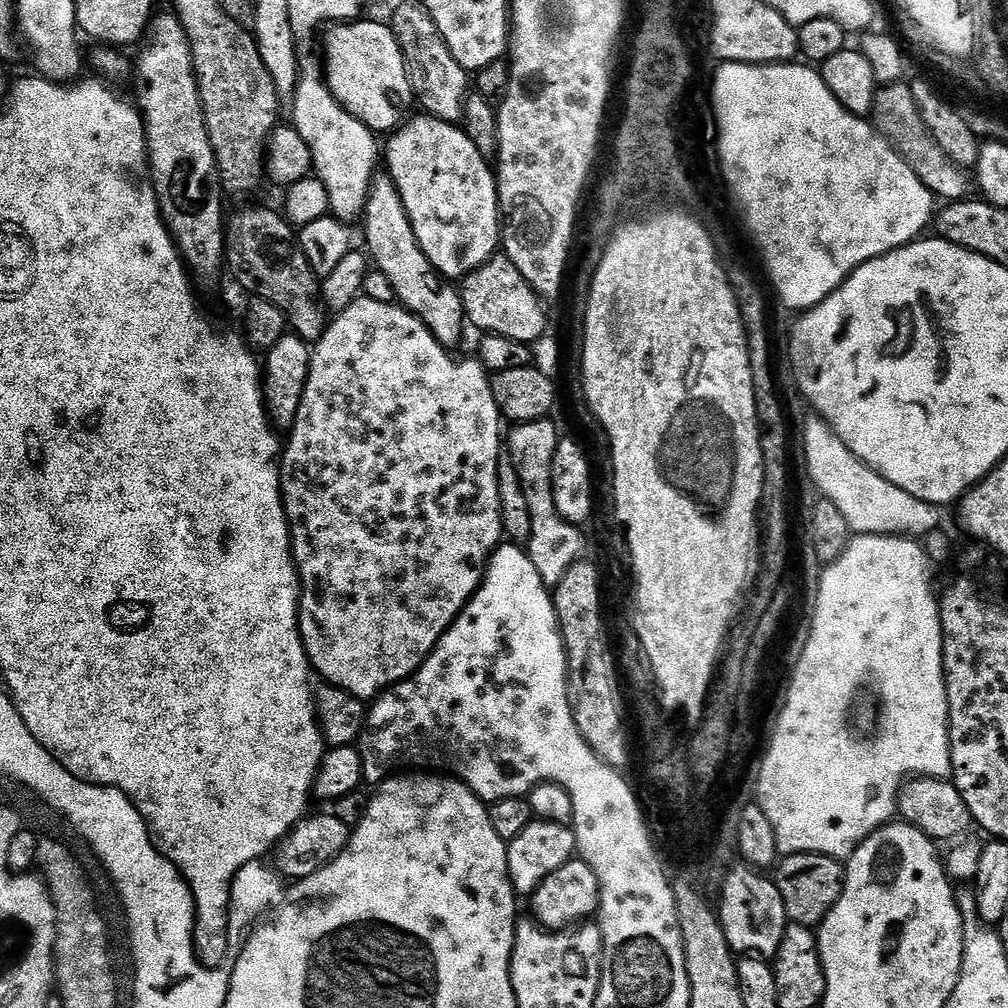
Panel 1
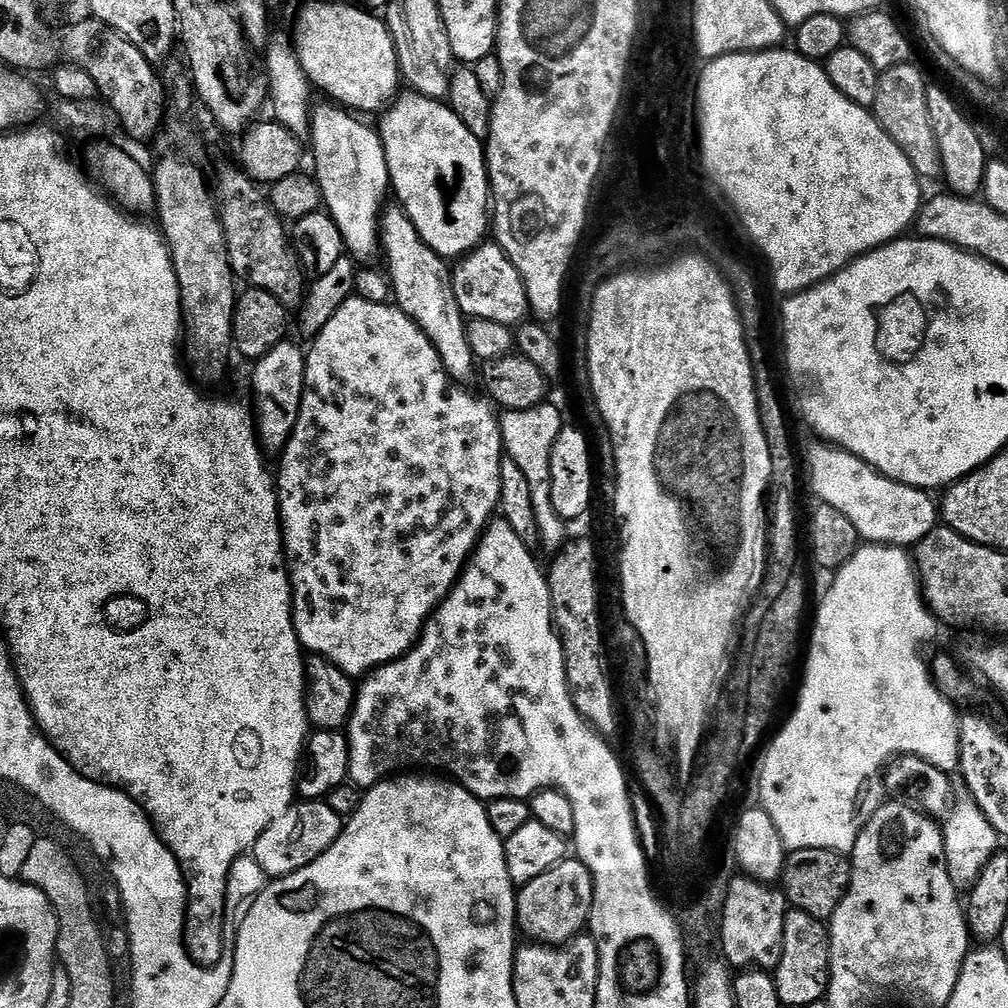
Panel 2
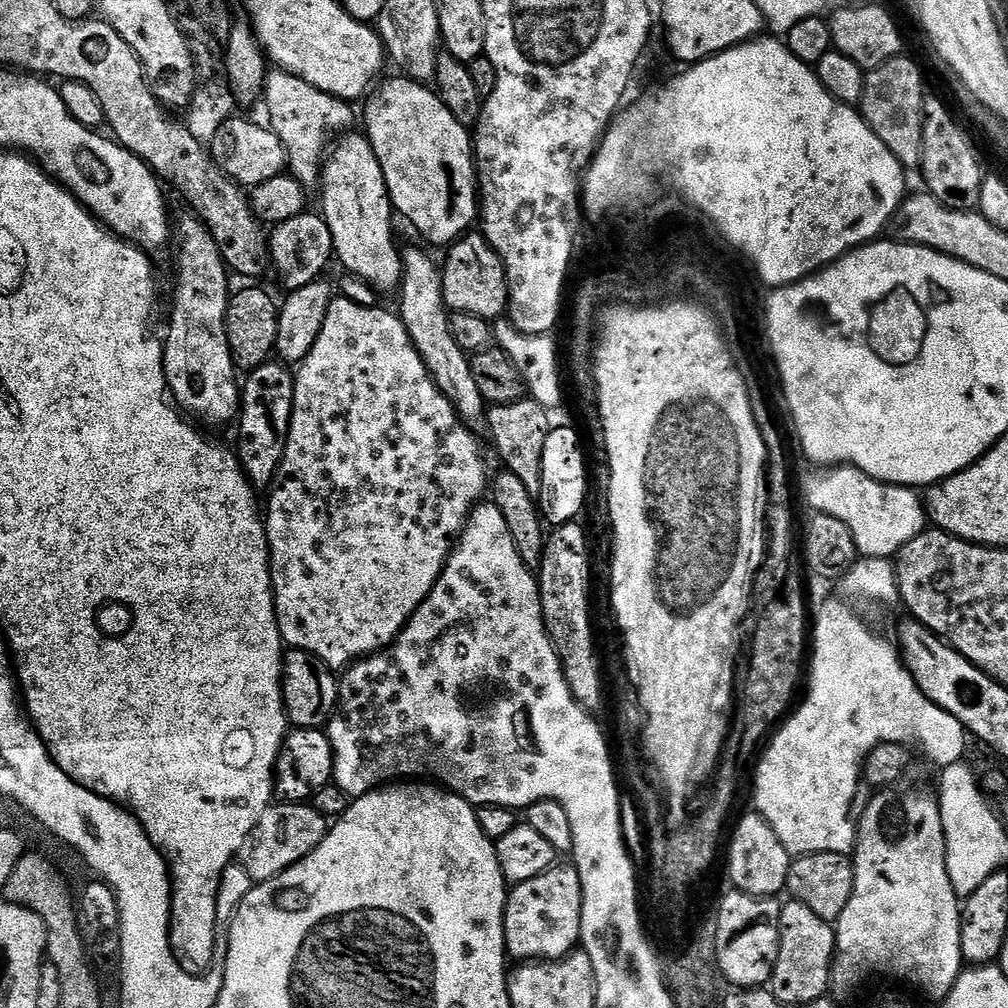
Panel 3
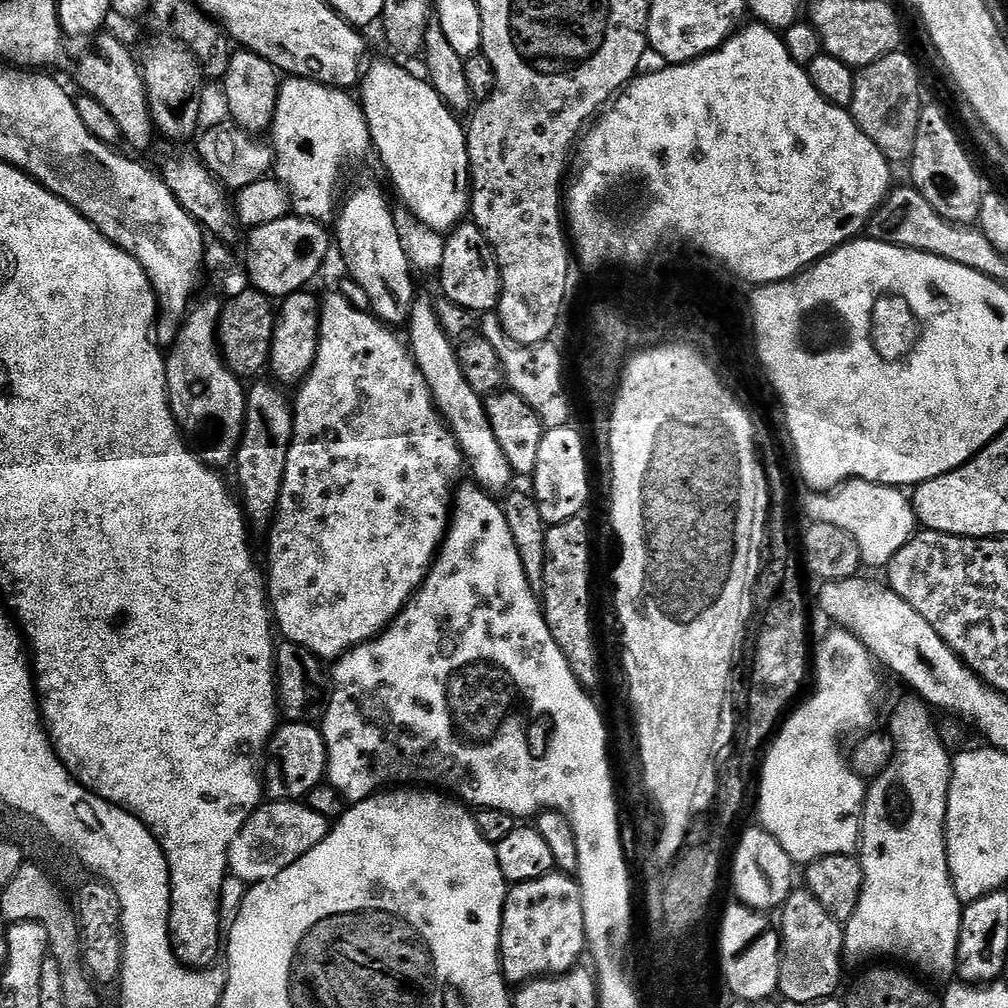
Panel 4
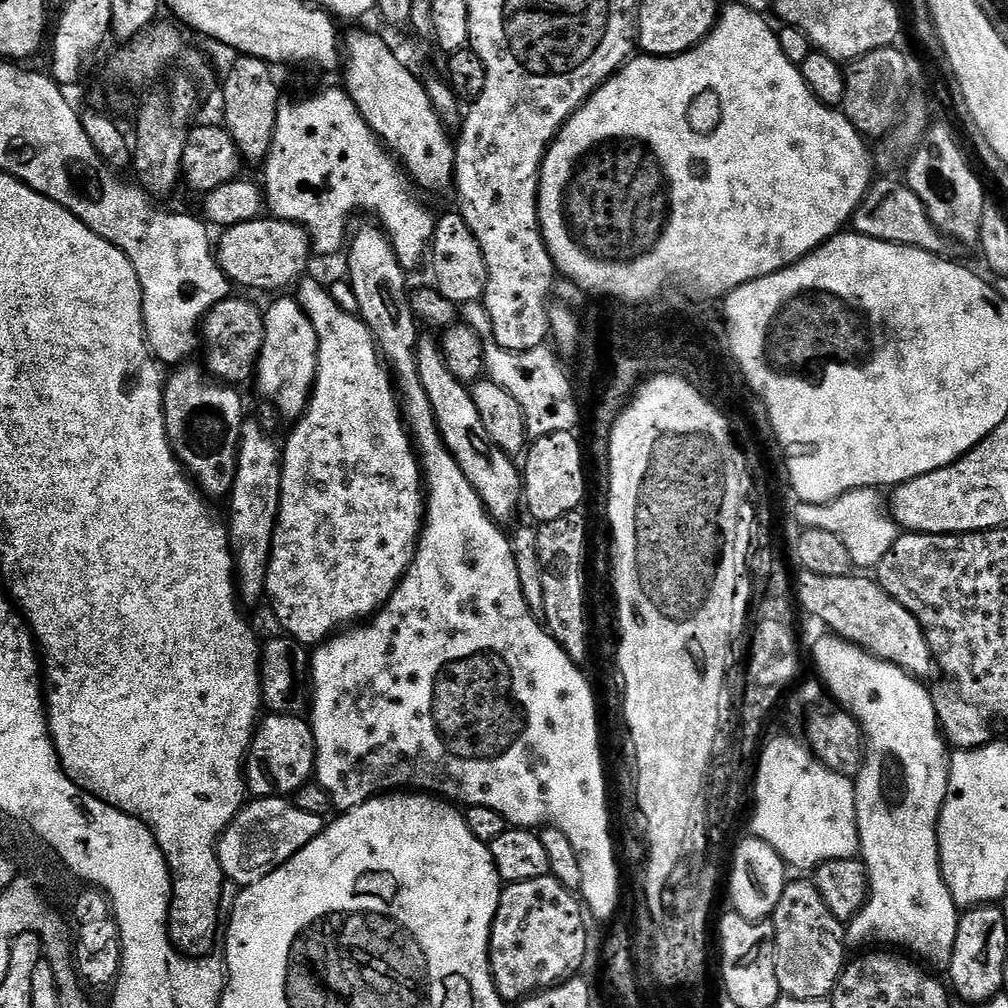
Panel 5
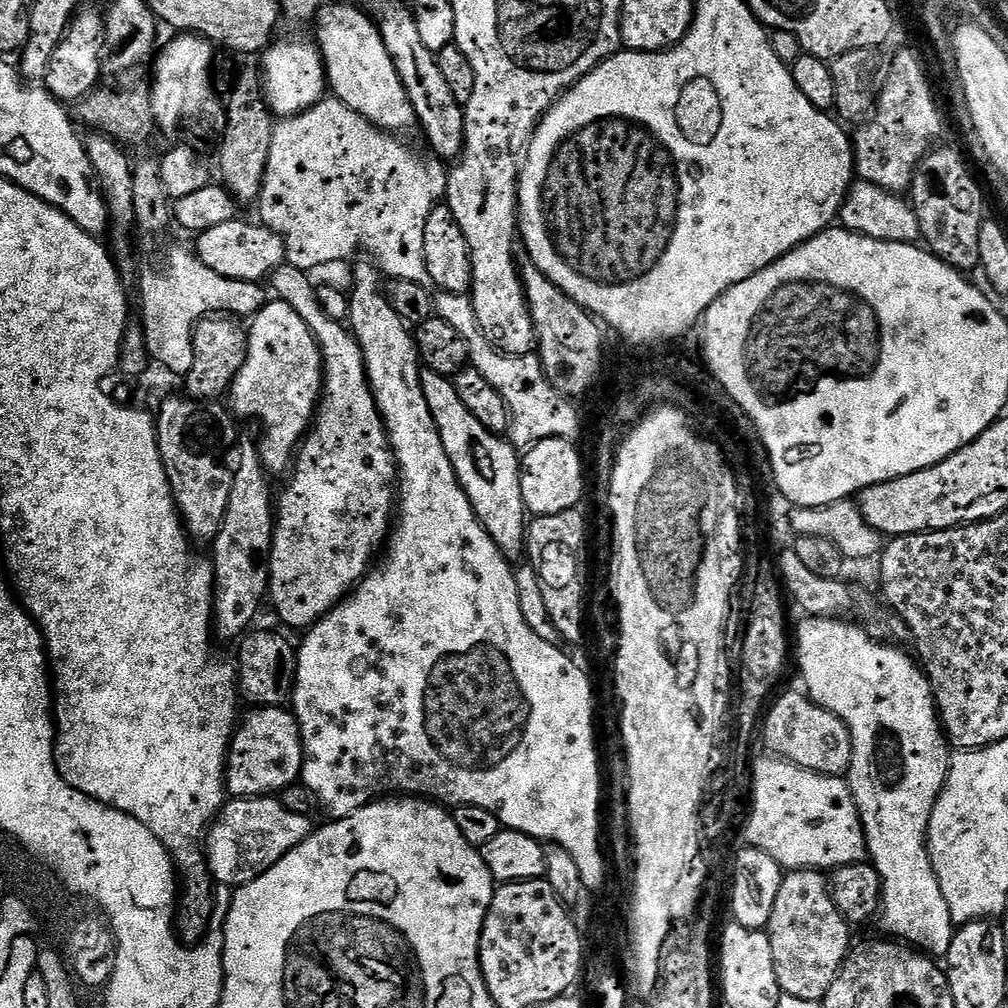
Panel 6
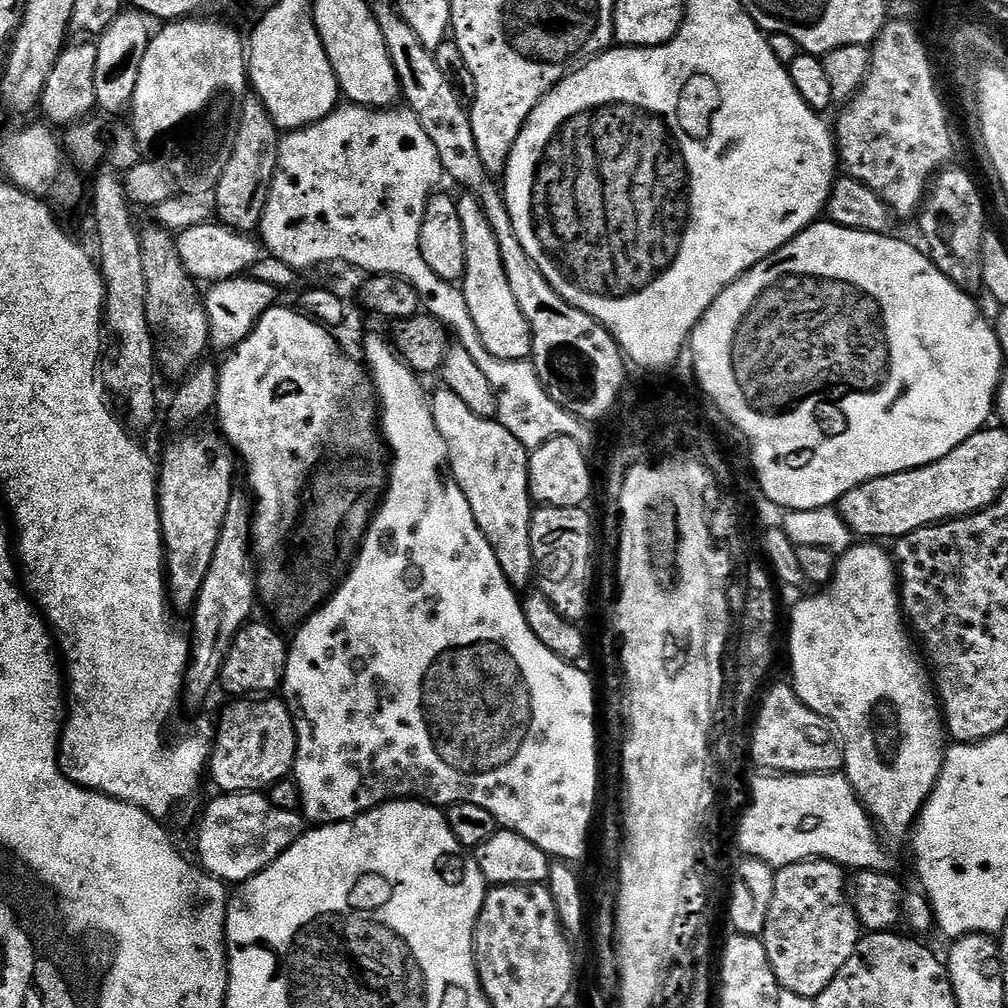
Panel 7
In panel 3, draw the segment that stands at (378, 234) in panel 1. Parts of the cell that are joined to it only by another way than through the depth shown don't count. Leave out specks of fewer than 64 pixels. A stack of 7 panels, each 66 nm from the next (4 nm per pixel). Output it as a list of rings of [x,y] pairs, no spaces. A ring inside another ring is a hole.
[[[405,247],[402,259],[404,279],[398,289],[400,321],[412,335],[412,341],[431,370],[436,384],[451,398],[453,406],[460,413],[460,419],[465,422],[483,421],[486,416],[486,402],[482,398],[482,390],[478,390],[469,353],[465,352],[456,339],[450,309],[444,298],[444,274],[441,265],[437,261],[435,264],[420,248]]]

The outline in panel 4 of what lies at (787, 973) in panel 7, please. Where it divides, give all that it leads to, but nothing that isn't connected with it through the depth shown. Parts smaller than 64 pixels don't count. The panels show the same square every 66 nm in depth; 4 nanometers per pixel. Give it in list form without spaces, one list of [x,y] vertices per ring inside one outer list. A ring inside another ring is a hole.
[[[800,886],[791,891],[786,897],[782,907],[779,909],[780,924],[778,920],[778,931],[780,934],[780,991],[779,995],[787,1002],[802,1002],[805,1006],[810,1002],[818,1002],[819,1000],[830,1000],[837,995],[836,991],[840,988],[840,975],[844,972],[844,960],[846,961],[846,953],[844,950],[844,929],[841,921],[835,920],[830,913],[822,906],[822,902],[818,902],[818,898],[814,898],[814,894],[808,892],[807,887]]]

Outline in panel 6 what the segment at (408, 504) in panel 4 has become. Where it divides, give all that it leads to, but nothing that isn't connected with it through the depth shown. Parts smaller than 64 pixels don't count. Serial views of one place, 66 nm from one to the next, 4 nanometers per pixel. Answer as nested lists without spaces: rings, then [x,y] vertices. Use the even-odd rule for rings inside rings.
[[[287,262],[273,270],[270,275],[270,283],[275,299],[286,302],[298,314],[298,318],[302,318],[302,322],[306,322],[309,330],[316,335],[316,342],[320,346],[320,354],[324,357],[324,386],[320,402],[314,417],[314,427],[305,435],[298,451],[294,456],[294,463],[290,468],[288,480],[288,492],[279,493],[278,511],[274,516],[274,531],[272,533],[272,551],[269,558],[269,586],[270,604],[276,607],[276,612],[280,615],[280,620],[288,628],[300,628],[299,630],[307,630],[313,624],[317,624],[321,618],[330,611],[331,608],[337,608],[348,599],[350,593],[355,589],[356,585],[368,575],[373,567],[372,559],[376,556],[376,551],[385,547],[386,541],[390,536],[390,529],[394,524],[394,509],[398,504],[398,463],[396,461],[396,453],[392,450],[392,443],[388,440],[388,429],[384,427],[384,418],[380,414],[380,408],[376,405],[376,398],[372,393],[372,387],[368,384],[368,370],[364,365],[364,354],[360,349],[360,343],[352,335],[351,331],[341,321],[335,320],[326,314],[323,309],[322,302],[319,301],[317,285],[312,285],[312,280],[307,271],[303,268],[295,268],[293,264]]]

